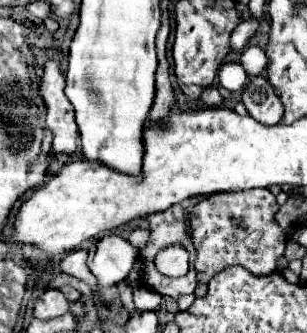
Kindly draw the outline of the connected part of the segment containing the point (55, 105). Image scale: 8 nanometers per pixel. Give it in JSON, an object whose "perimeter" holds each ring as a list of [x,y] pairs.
{"perimeter":[[[50,59],[44,63],[44,75],[40,79],[40,97],[46,105],[46,127],[54,133],[56,153],[74,153],[80,149],[78,125],[74,121],[74,107],[66,93],[66,75],[60,63]]]}

